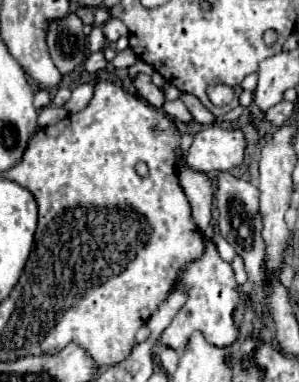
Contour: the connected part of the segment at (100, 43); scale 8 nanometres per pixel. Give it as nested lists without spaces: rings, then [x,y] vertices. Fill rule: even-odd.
[[[93,27],[91,35],[89,35],[89,45],[91,45],[91,51],[103,51],[107,47],[107,39],[103,35],[103,29],[101,27]]]

